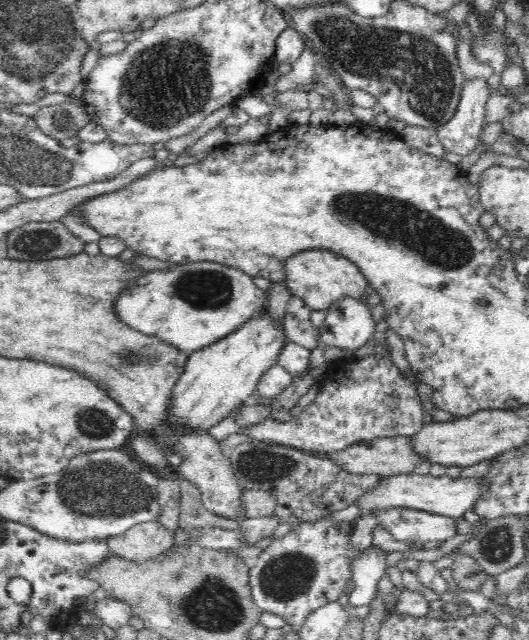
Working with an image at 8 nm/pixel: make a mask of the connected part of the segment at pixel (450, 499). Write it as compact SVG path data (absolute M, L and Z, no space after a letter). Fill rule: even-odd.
M414 472L408 474L399 474L381 477L378 484L360 495L355 503L365 513L373 509L399 509L409 508L417 511L426 511L437 515L446 515L447 517L460 518L466 511L471 511L474 503L482 498L482 495L488 490L488 485L482 481L482 478L463 479L450 478L446 474L441 477L434 477L431 474L419 475Z

